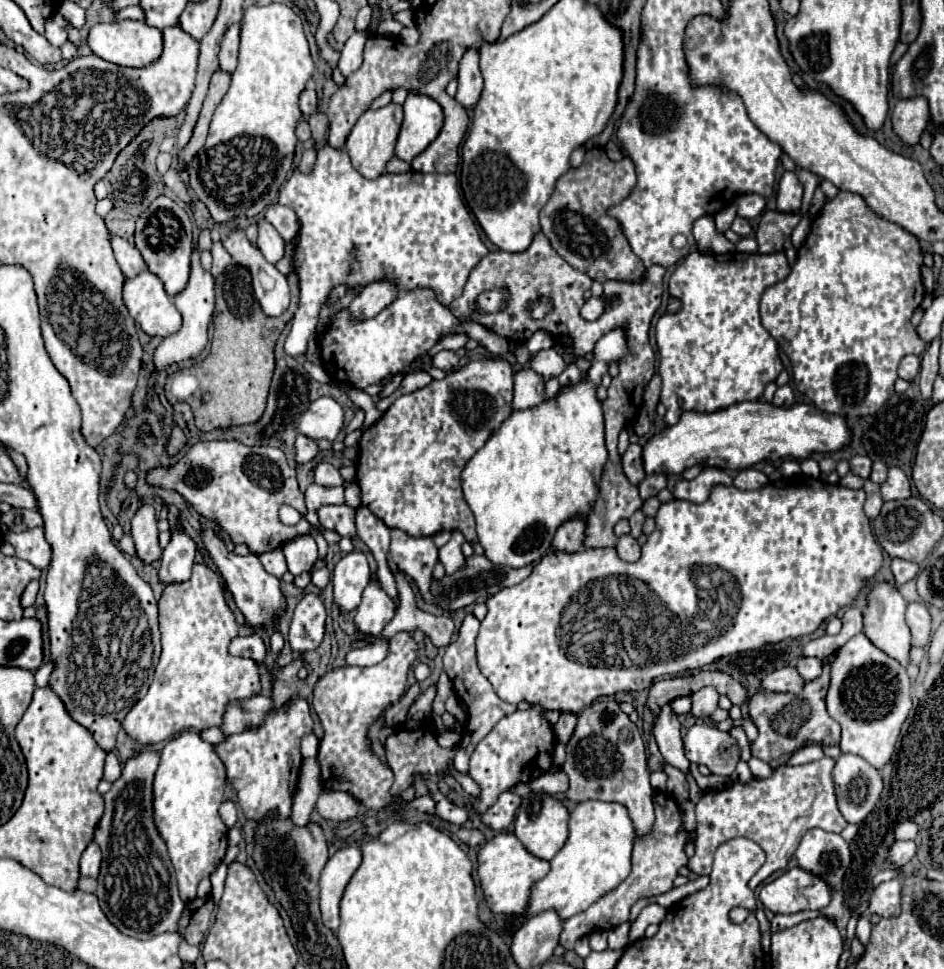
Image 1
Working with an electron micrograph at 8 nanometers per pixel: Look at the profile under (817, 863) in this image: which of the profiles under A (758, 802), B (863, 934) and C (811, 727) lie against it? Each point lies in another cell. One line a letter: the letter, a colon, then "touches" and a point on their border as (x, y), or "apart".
A: touches (813, 828)
B: apart
C: apart

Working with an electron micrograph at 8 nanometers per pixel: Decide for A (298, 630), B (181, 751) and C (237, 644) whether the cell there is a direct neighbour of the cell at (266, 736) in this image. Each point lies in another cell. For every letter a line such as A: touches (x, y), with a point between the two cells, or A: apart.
A: apart
B: touches (220, 760)
C: apart

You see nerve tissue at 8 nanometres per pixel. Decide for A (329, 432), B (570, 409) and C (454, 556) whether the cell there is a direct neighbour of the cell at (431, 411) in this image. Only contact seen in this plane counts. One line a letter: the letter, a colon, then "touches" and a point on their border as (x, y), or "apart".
A: apart
B: touches (464, 468)
C: touches (461, 533)

